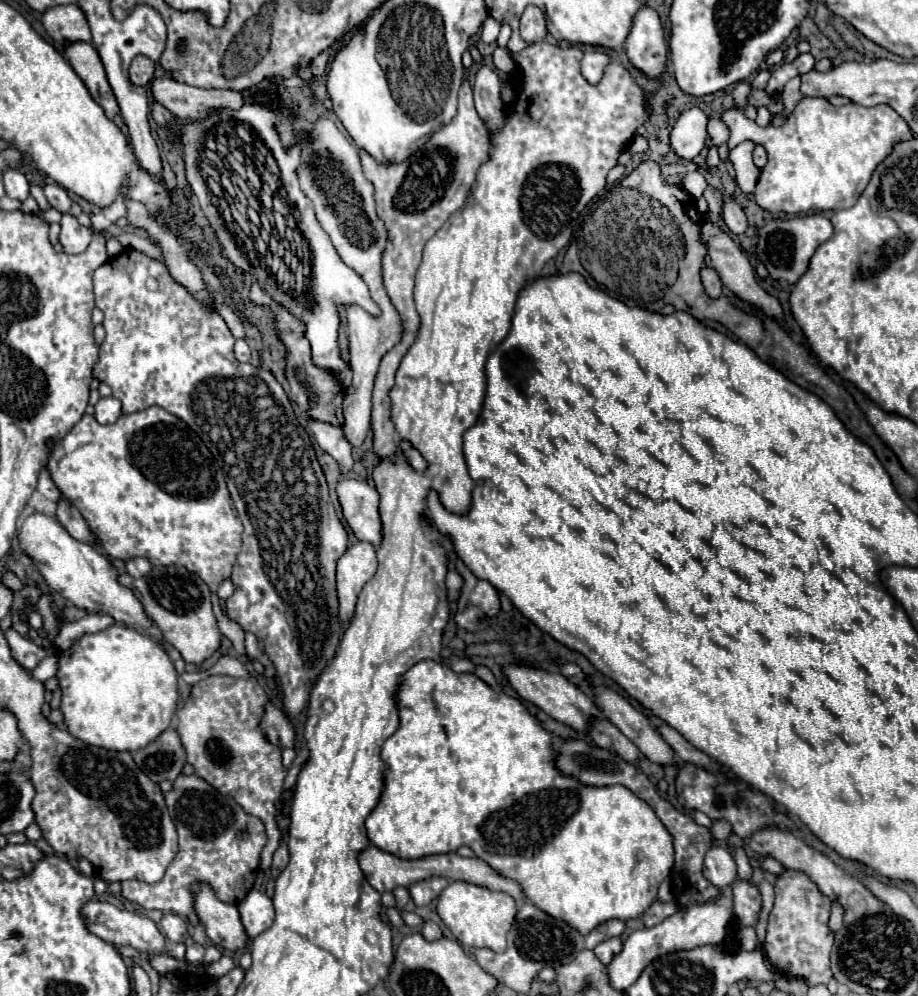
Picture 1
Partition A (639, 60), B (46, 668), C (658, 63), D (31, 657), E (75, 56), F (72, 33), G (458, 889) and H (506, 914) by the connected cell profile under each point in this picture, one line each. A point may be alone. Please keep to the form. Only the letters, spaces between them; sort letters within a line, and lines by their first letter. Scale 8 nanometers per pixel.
A C
B
D
E
F
G H

